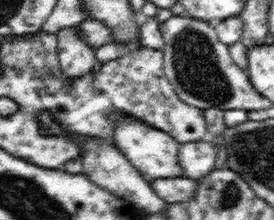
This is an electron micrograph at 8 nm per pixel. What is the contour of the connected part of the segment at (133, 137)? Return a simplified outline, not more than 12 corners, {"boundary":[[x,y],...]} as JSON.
{"boundary":[[141,120],[117,121],[112,143],[145,182],[185,177],[182,144]]}

